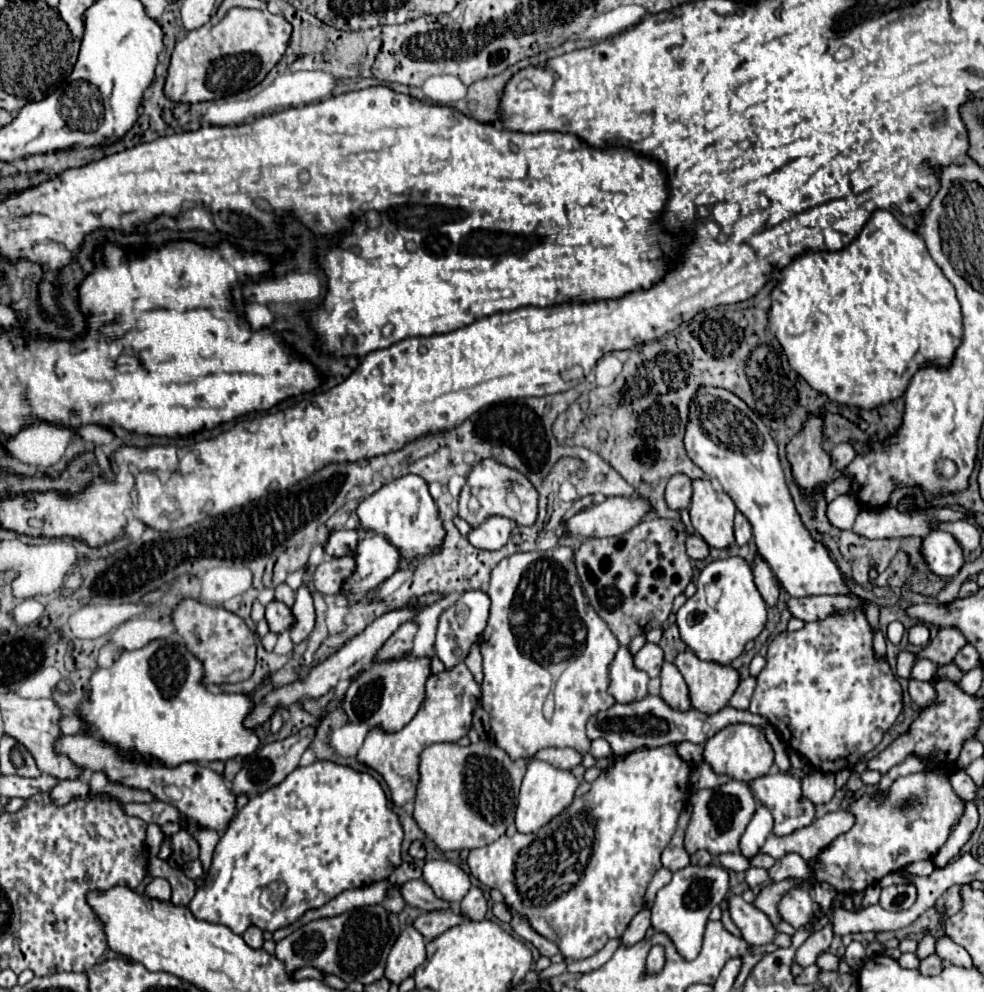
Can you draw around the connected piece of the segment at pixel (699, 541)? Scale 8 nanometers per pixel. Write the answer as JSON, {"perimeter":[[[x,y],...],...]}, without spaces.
{"perimeter":[[[688,534],[686,538],[686,554],[692,560],[704,560],[708,556],[708,544],[700,534]]]}

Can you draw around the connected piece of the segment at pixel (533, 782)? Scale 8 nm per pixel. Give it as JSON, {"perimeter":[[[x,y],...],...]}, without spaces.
{"perimeter":[[[532,760],[524,774],[520,796],[518,796],[518,810],[516,810],[516,828],[520,832],[536,832],[540,826],[548,824],[554,816],[558,816],[574,798],[574,790],[578,786],[578,778],[572,776],[568,770],[554,768],[548,762]]]}

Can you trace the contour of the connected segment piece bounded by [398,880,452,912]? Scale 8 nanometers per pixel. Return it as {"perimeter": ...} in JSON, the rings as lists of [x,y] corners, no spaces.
{"perimeter":[[[408,880],[404,882],[400,888],[400,894],[404,896],[404,902],[410,906],[416,906],[420,910],[442,910],[442,908],[450,908],[452,904],[438,900],[432,892],[432,888],[428,888],[428,884],[424,884],[424,880]]]}

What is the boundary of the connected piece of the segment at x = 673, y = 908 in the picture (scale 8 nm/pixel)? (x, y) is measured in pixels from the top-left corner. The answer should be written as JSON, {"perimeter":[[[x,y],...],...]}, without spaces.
{"perimeter":[[[692,866],[674,872],[672,882],[664,886],[652,904],[652,926],[670,936],[676,950],[686,958],[694,960],[702,946],[704,926],[708,922],[712,906],[720,904],[728,896],[728,872],[720,866]]]}

